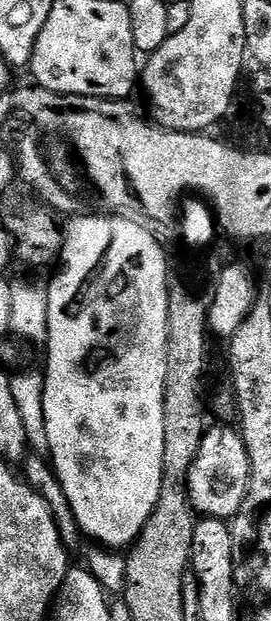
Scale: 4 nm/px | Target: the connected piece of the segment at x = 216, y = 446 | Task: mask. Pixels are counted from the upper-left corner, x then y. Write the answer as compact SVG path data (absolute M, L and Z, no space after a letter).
M209 427L204 433L202 446L190 466L188 475L188 502L193 513L204 518L231 521L246 498L249 474L250 462L239 431L235 427Z

